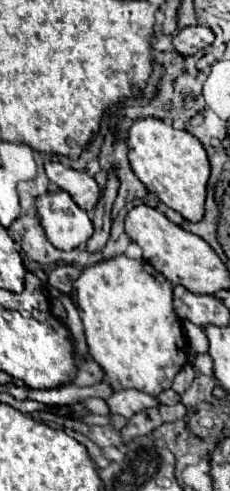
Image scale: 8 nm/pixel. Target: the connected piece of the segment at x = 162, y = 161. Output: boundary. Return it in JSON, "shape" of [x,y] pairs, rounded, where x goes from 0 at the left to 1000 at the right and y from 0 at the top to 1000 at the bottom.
{"shape":[[[683,240],[578,244],[552,265],[561,334],[587,358],[665,391],[709,415],[778,432],[822,452],[883,444],[891,383],[909,367],[909,326],[874,289],[813,265],[761,265],[743,253]]]}

